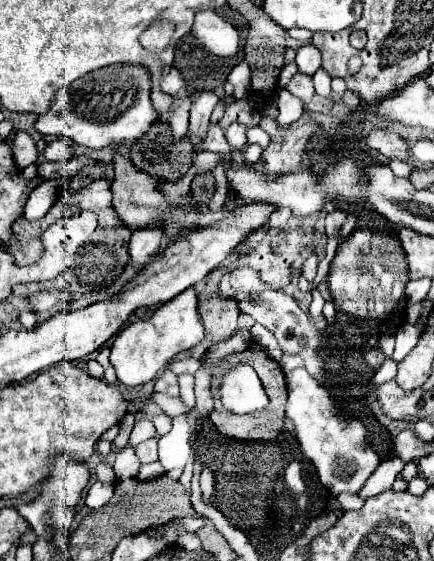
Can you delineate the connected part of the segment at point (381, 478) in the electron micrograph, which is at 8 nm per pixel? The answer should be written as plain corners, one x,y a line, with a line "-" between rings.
392,458
392,460
388,460
384,466
378,466
376,472
374,472
374,474
368,478
368,482
364,484
364,488
358,492
358,496
366,500
366,498
376,496
376,494
380,494
380,492
384,492
384,490
390,490
394,478
402,472
404,464
406,464
406,462
400,462
398,458

